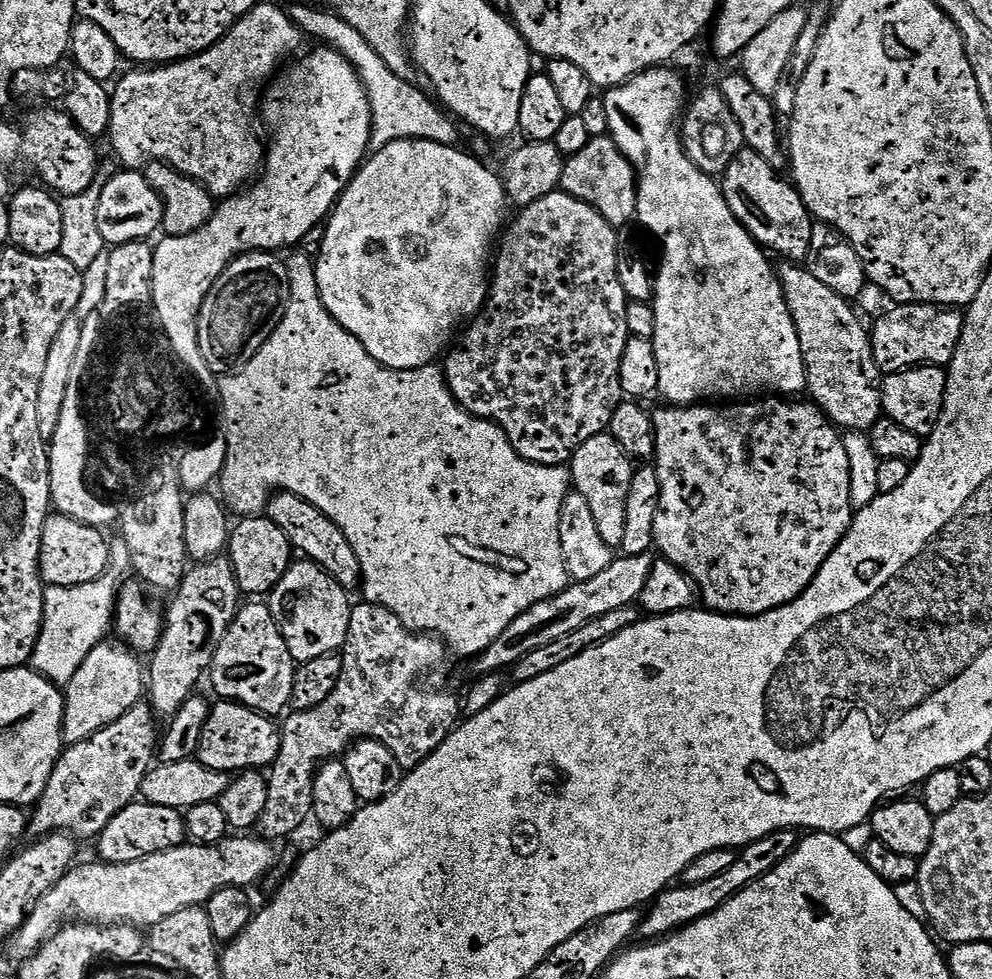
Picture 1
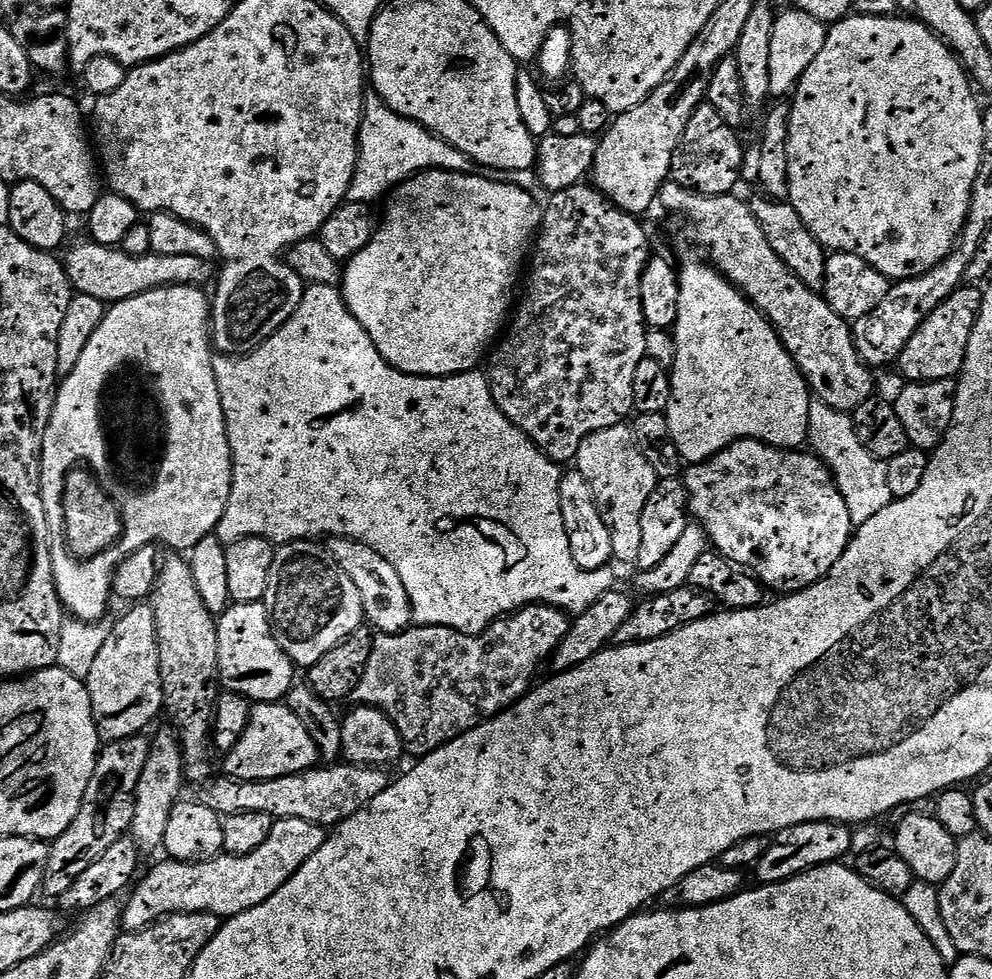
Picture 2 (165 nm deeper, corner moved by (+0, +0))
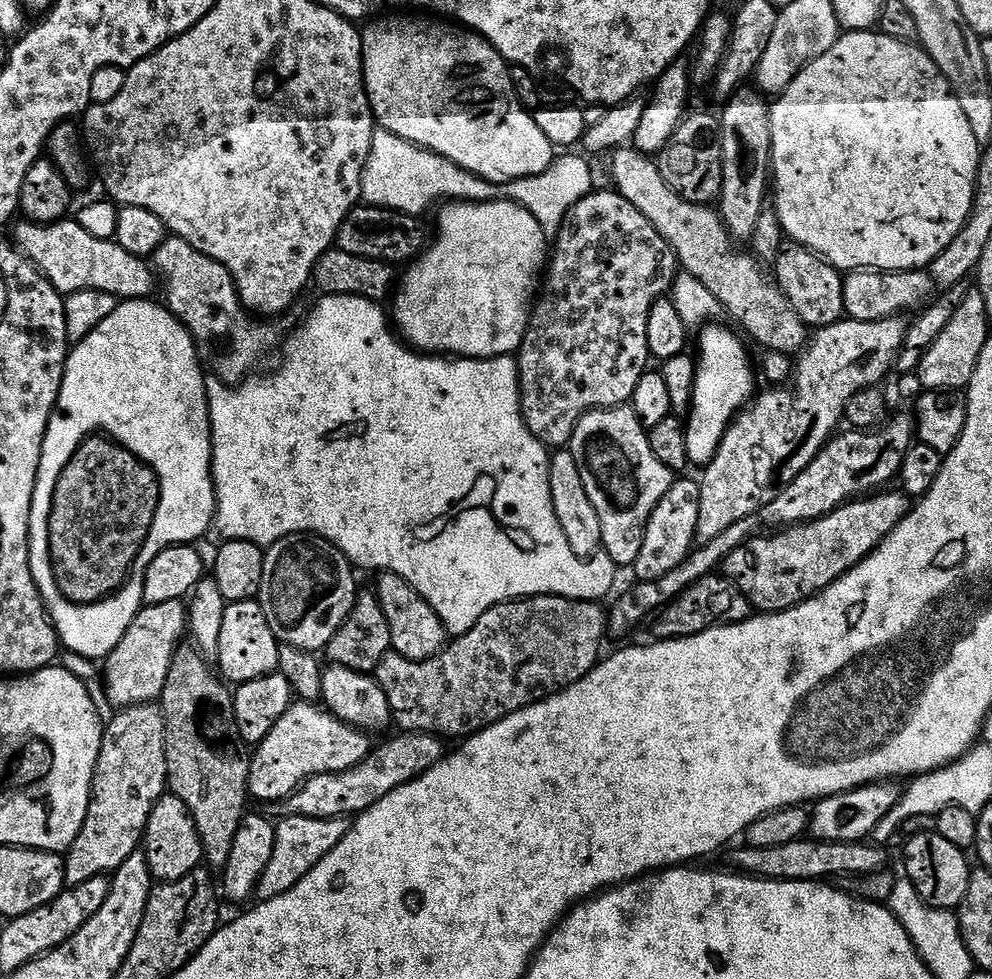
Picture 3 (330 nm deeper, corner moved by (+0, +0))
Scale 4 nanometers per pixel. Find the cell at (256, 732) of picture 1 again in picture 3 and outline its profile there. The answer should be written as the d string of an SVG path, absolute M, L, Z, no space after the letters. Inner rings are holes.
M294 702L290 708L278 720L274 730L266 734L266 738L261 744L255 745L250 756L248 765L248 794L253 801L256 800L280 800L287 801L288 797L304 783L315 776L330 774L331 772L345 772L358 762L362 762L373 752L373 737L366 732L360 732L357 728L351 728L346 722L342 722L338 717L323 707L312 702Z

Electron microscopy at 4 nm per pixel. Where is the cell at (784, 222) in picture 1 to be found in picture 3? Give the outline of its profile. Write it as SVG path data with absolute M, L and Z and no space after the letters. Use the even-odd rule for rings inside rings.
M791 242L785 243L774 265L774 279L792 309L798 314L798 318L802 318L802 322L809 329L825 328L845 319L842 298L844 276L839 268L835 268L808 248Z

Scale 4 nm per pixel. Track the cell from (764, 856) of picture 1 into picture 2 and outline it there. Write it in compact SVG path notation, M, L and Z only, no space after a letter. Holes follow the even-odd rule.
M834 820L802 822L798 826L783 828L781 832L777 832L771 837L766 854L762 854L762 858L758 858L758 862L754 865L755 883L757 885L777 884L783 880L789 880L792 876L802 874L807 868L817 868L823 864L834 864L843 861L845 859L844 855L852 848L852 832L853 829L849 825L837 824Z

